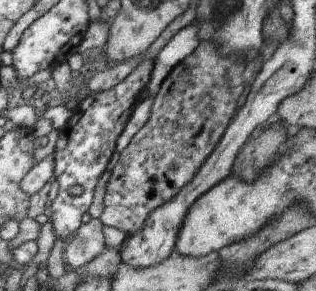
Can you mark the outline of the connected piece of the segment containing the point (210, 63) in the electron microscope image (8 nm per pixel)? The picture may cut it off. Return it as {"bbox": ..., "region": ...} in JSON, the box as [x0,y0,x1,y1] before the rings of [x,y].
{"bbox":[99,41,246,237],"region":[[[214,41],[200,43],[190,57],[180,61],[180,65],[176,64],[166,75],[152,105],[150,118],[118,155],[119,162],[110,175],[104,195],[105,207],[99,218],[102,224],[124,231],[126,237],[139,232],[149,213],[173,200],[218,145],[220,137],[230,125],[240,95],[244,93],[242,71],[246,59],[222,57],[216,47],[218,45],[214,45]]]}

